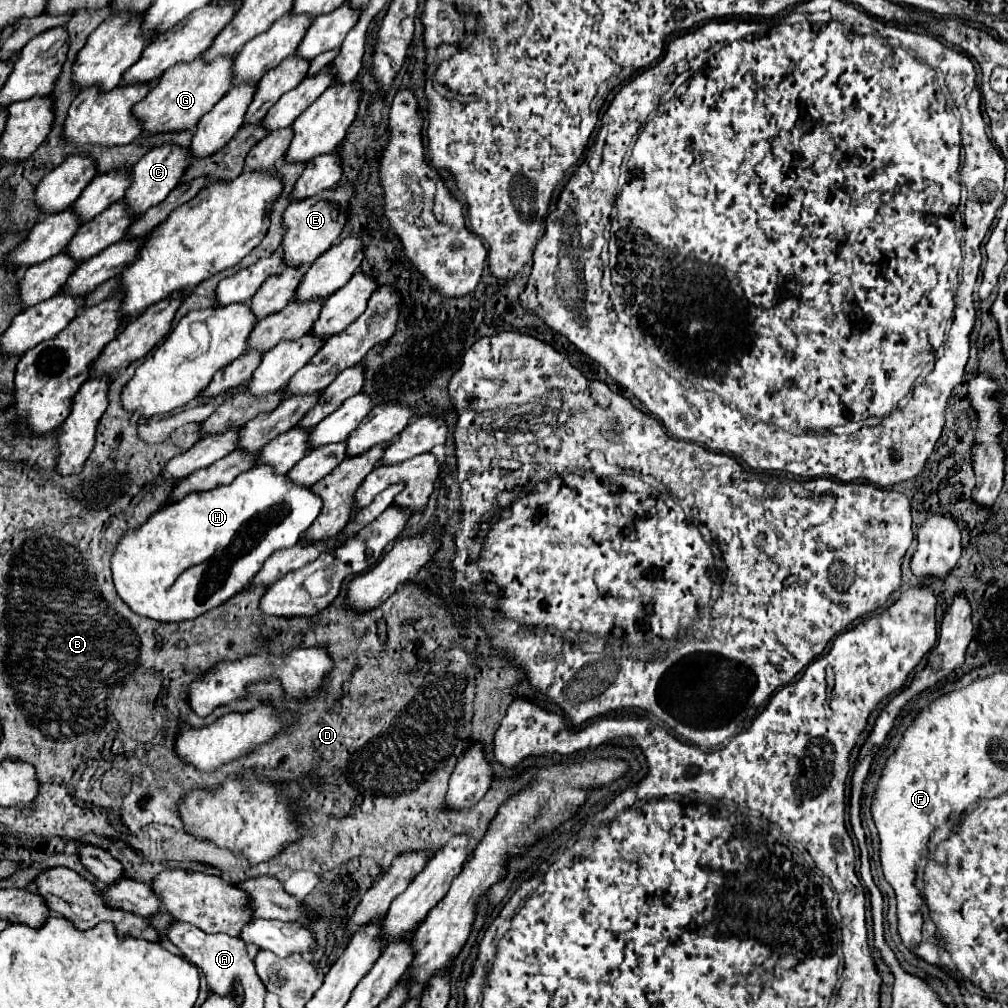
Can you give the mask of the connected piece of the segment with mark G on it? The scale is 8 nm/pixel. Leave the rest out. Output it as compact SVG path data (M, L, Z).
M197 56L191 62L171 66L151 88L151 92L133 108L133 114L143 124L143 132L155 134L165 130L185 130L197 126L199 118L211 110L211 106L231 88L231 56L217 56L207 62Z

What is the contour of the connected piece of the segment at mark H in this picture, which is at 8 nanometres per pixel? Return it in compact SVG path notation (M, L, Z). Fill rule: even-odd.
M257 464L245 474L239 474L231 484L221 484L211 490L191 492L175 504L167 504L151 514L139 528L127 530L111 556L111 572L119 598L139 616L157 622L183 622L217 608L249 586L263 562L277 548L291 548L299 536L315 522L321 510L321 500L311 488L295 484L287 474L277 474L269 464Z

